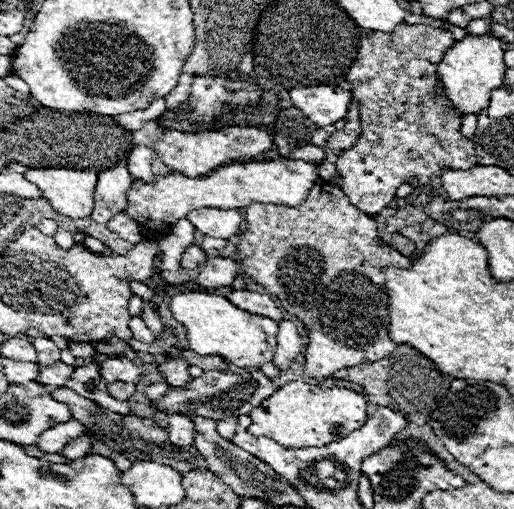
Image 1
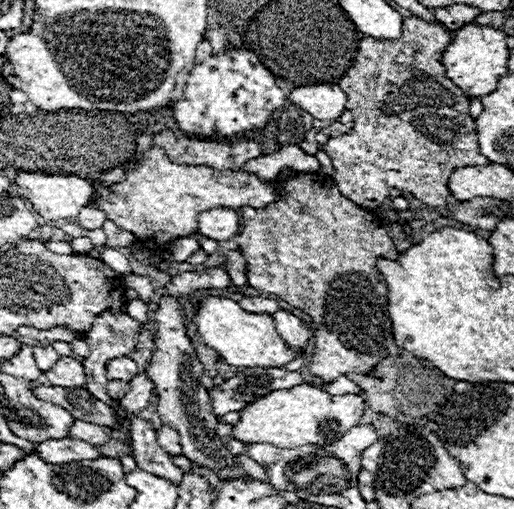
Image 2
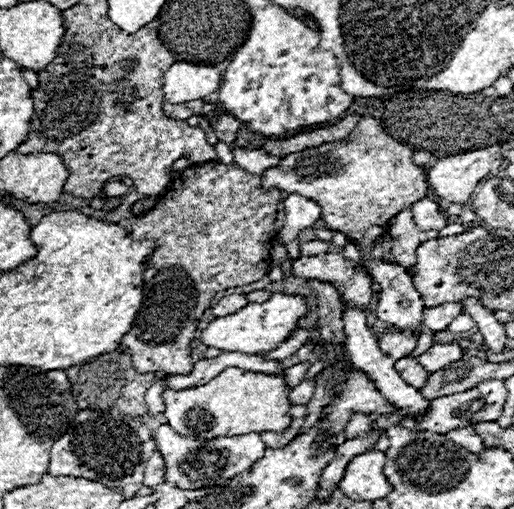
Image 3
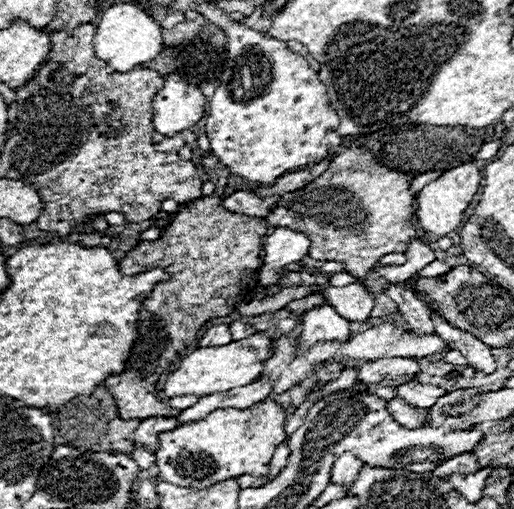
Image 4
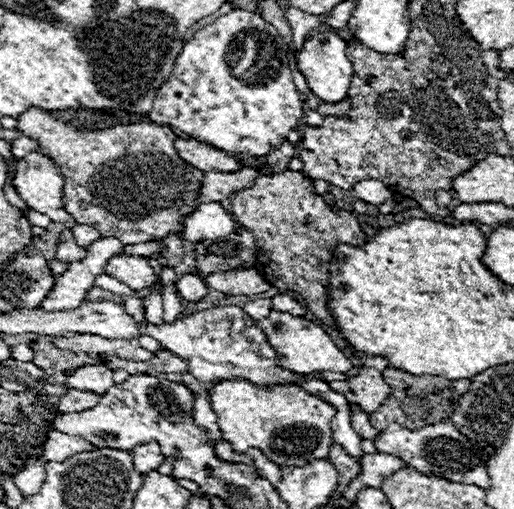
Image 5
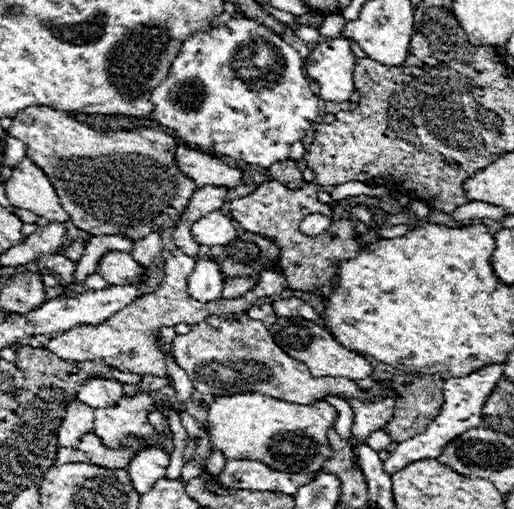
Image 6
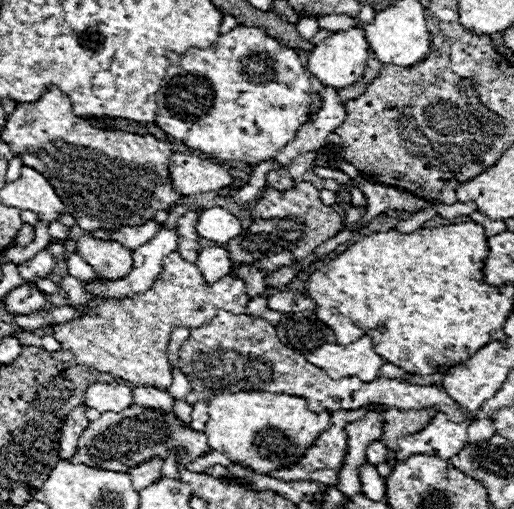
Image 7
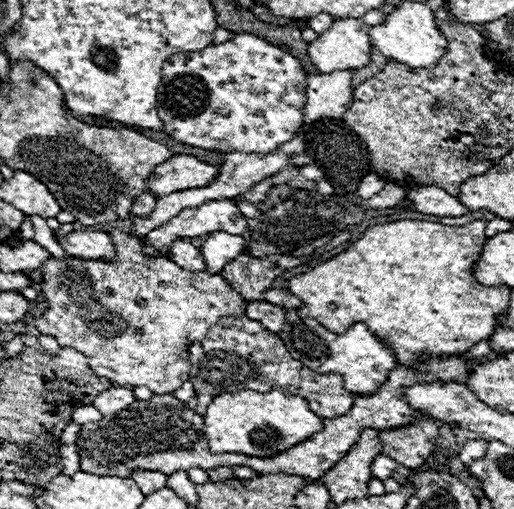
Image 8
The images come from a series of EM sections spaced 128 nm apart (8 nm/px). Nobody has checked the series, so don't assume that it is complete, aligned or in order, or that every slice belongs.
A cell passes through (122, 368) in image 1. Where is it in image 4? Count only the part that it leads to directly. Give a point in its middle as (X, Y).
(373, 372)

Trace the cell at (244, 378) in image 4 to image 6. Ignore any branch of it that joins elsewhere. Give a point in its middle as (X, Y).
(305, 340)

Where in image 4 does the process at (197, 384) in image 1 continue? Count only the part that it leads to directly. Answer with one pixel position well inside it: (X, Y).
(145, 436)

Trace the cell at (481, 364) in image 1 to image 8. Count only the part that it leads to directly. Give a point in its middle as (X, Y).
(411, 279)

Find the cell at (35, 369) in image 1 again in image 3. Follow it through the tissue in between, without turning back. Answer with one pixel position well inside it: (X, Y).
(494, 335)

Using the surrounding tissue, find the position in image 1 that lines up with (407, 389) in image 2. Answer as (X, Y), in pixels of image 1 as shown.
(406, 390)

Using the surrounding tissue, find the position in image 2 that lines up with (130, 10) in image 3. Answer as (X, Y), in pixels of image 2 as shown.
(381, 25)

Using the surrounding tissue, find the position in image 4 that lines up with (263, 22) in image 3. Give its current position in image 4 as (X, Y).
(254, 59)

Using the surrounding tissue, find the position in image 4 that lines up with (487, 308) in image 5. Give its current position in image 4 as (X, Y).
(6, 332)

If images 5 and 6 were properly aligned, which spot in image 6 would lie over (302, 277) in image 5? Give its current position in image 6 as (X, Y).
(307, 284)

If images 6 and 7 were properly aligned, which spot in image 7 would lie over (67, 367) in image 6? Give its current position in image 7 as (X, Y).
(71, 367)

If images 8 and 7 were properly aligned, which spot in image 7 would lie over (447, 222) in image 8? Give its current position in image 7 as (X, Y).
(441, 220)

